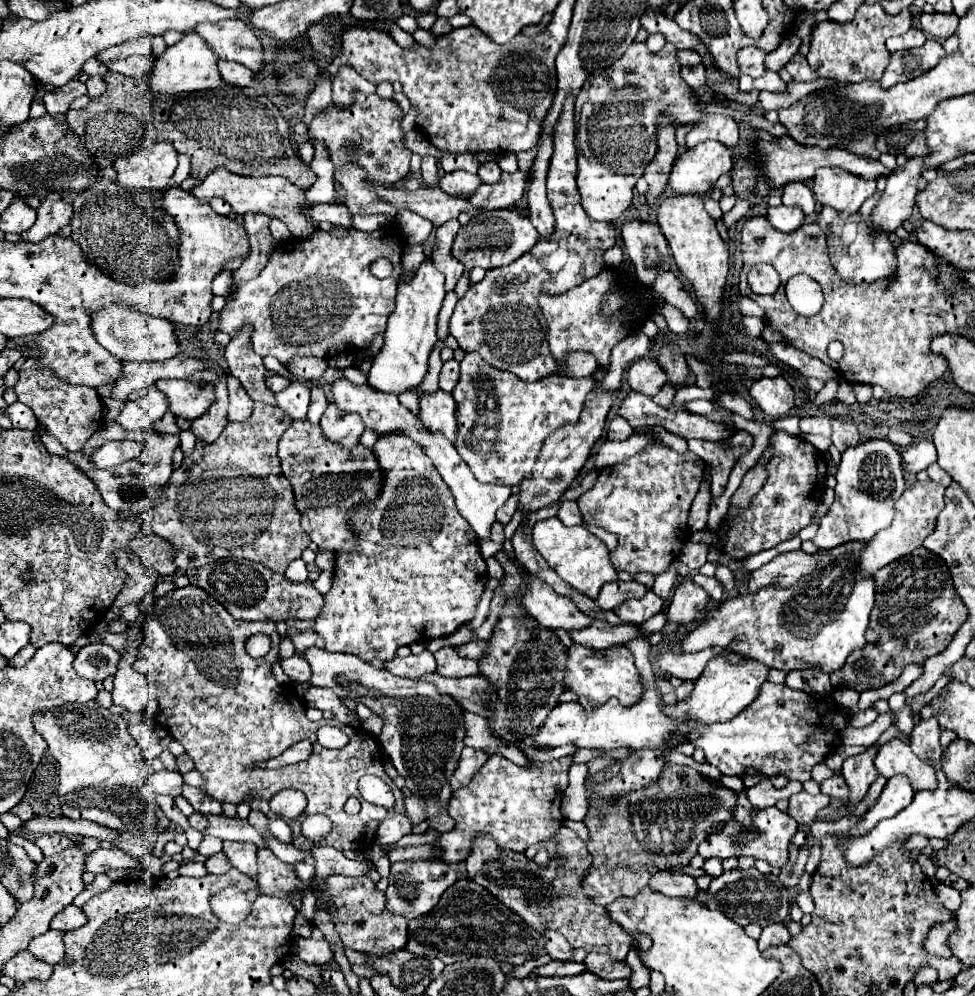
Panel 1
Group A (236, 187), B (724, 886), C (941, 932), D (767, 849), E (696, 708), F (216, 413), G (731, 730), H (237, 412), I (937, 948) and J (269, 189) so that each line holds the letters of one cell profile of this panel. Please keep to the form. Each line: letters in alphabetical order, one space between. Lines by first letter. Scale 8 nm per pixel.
A J
B
C I
D
E
F
G
H

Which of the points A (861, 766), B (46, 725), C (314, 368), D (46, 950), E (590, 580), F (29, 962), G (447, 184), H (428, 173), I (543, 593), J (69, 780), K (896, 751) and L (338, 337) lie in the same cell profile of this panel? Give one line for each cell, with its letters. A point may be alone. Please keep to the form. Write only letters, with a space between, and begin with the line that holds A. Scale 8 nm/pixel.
A
B J
C
D
E
F
G
H
I
K
L

